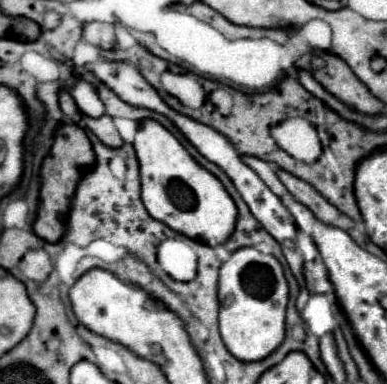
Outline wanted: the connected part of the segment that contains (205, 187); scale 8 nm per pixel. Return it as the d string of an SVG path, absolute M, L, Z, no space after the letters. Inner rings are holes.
M140 121L136 133L136 157L140 163L142 179L142 201L146 211L156 219L166 223L170 229L202 241L206 245L224 243L236 225L236 205L226 193L224 185L204 167L200 167L190 153L180 145L180 141L164 129L158 121Z

